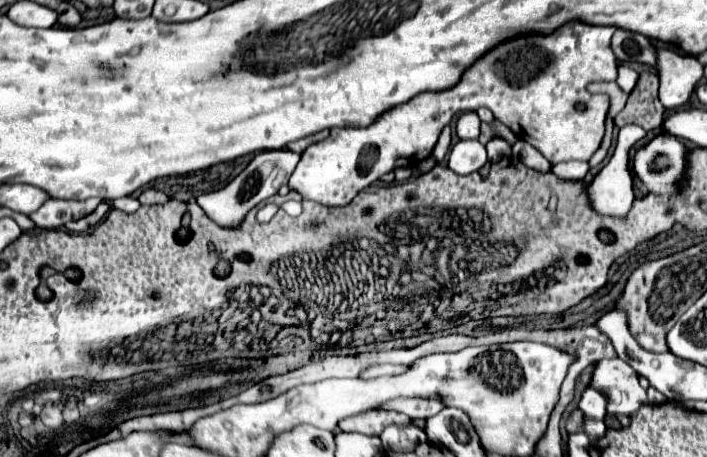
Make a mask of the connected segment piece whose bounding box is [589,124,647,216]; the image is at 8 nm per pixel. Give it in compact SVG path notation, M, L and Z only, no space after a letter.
M629 124L629 126L619 130L619 140L617 140L617 146L615 146L615 152L613 152L609 164L589 184L591 202L593 202L593 208L599 214L605 214L605 216L625 216L629 212L631 202L635 198L635 194L633 194L633 178L635 176L631 172L631 150L645 136L647 136L647 132L641 126L635 126L635 124Z

